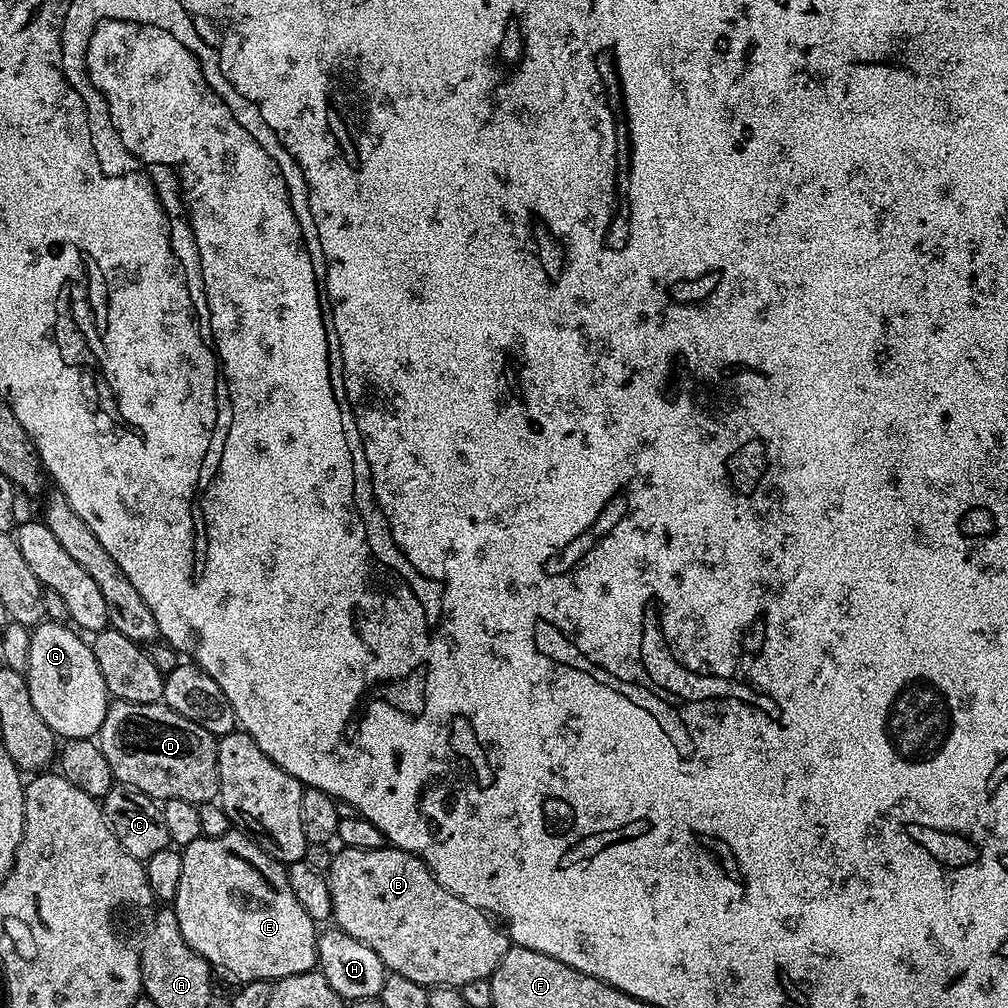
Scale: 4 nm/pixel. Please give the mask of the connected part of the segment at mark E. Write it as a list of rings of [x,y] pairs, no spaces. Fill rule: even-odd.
[[[239,830],[227,832],[218,838],[199,836],[194,842],[183,845],[180,857],[182,858],[182,879],[178,882],[178,894],[174,901],[174,911],[178,918],[178,930],[182,930],[182,938],[186,938],[189,946],[213,969],[219,970],[219,968],[221,968],[222,971],[229,972],[229,974],[236,979],[236,982],[247,982],[250,980],[270,980],[275,982],[286,978],[290,974],[310,972],[317,967],[317,921],[312,920],[310,914],[306,914],[306,910],[302,910],[302,902],[298,902],[298,898],[294,898],[294,890],[290,890],[287,867],[281,864],[280,861],[270,858],[270,854],[263,852],[260,847],[252,841],[251,836]]]

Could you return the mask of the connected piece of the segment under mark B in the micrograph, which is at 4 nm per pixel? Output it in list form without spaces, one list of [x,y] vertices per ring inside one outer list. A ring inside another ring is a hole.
[[[385,846],[378,850],[354,850],[353,848],[341,847],[339,851],[333,855],[332,865],[326,874],[328,897],[332,900],[332,920],[335,927],[342,929],[346,934],[350,934],[350,938],[358,938],[362,942],[366,942],[366,946],[370,946],[370,950],[374,950],[374,954],[378,954],[378,958],[382,958],[384,967],[388,972],[397,972],[402,974],[402,978],[411,978],[414,982],[425,986],[449,984],[451,988],[459,988],[460,985],[466,982],[478,982],[491,977],[492,972],[498,966],[498,962],[502,962],[502,958],[507,954],[510,947],[507,931],[500,929],[499,932],[491,924],[493,921],[485,913],[479,912],[477,908],[470,906],[466,902],[462,902],[462,898],[450,894],[450,890],[446,890],[436,881],[432,871],[418,857],[391,846]]]

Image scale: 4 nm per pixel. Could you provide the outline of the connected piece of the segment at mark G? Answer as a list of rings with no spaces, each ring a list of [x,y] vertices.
[[[64,622],[37,624],[31,633],[26,675],[34,710],[42,714],[42,722],[46,722],[57,737],[93,739],[106,718],[110,697],[106,682],[102,682],[102,670],[98,670],[98,662],[94,662],[91,643],[75,627]]]

